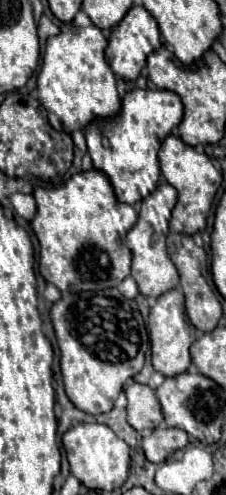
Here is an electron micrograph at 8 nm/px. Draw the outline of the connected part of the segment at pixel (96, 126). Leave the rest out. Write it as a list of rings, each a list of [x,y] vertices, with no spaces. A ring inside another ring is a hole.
[[[135,88],[123,96],[119,114],[111,118],[91,120],[85,126],[83,132],[93,166],[109,176],[117,200],[125,204],[135,204],[157,188],[161,176],[157,152],[161,148],[161,142],[169,136],[171,128],[181,122],[181,118],[183,104],[175,92],[157,88]]]

